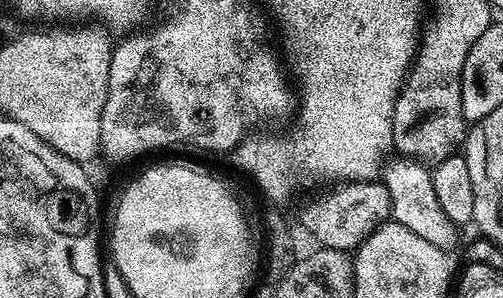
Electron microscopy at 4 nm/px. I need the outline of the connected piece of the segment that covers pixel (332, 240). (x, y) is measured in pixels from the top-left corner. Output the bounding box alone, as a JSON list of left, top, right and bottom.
[312,180,391,251]

